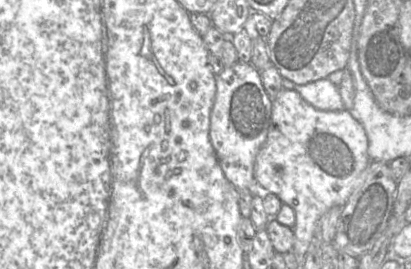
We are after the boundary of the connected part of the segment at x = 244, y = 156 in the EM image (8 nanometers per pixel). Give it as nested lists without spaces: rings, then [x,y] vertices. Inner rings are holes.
[[[237,61],[216,76],[209,117],[211,145],[224,176],[236,189],[255,185],[254,165],[270,130],[272,100],[263,87],[260,71],[251,63]]]

